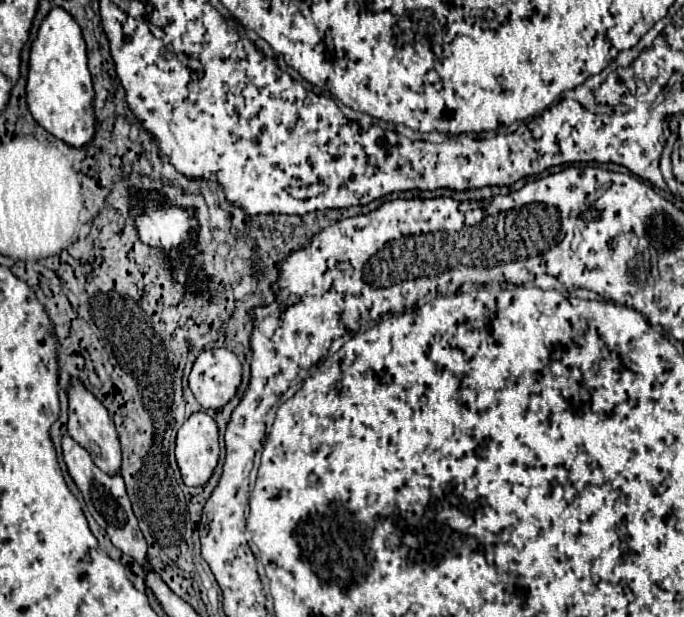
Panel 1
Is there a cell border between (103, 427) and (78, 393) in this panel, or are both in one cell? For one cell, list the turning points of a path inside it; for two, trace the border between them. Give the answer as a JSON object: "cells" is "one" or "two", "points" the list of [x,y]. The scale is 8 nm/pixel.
{"cells":"one","points":[[91,411]]}

